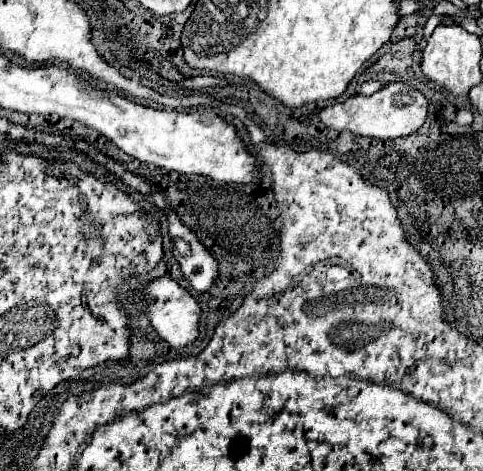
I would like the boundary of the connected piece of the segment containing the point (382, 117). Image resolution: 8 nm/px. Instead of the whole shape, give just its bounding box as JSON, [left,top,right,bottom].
[320,81,430,139]

